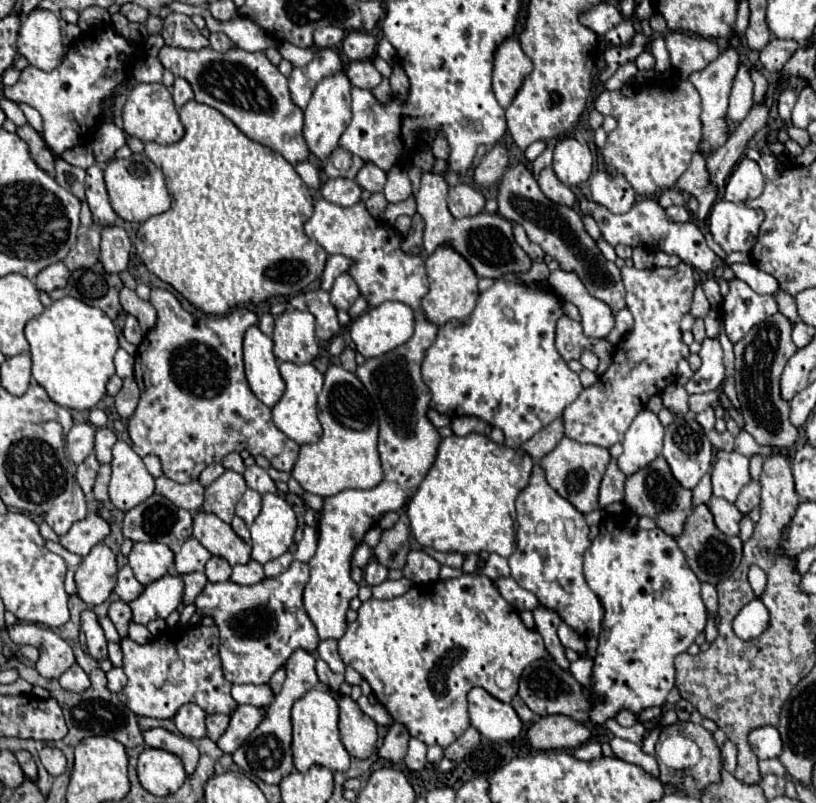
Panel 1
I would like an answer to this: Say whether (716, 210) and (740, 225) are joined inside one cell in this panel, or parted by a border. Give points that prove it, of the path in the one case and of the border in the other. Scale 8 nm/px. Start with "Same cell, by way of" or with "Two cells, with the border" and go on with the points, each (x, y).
Same cell, by way of (732, 215)

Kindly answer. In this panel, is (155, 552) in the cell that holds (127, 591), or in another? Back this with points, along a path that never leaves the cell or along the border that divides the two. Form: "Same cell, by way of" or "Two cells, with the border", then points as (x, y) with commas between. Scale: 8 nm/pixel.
Two cells, with the border (126, 562), (131, 566), (131, 569), (133, 570), (133, 573), (135, 574), (137, 581), (139, 581), (139, 583), (141, 583), (141, 585), (144, 586)

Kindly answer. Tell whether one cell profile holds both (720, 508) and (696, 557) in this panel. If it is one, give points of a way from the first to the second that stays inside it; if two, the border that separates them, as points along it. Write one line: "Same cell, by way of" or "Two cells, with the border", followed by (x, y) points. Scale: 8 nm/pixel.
Two cells, with the border (707, 504), (717, 529), (728, 536), (739, 536)

